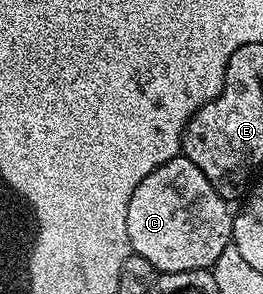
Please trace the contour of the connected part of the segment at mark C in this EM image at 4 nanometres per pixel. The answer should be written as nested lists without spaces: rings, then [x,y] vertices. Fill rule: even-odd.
[[[180,154],[153,168],[140,185],[132,188],[125,230],[131,252],[148,259],[156,273],[181,273],[185,270],[212,269],[222,251],[232,245],[233,224],[234,211],[228,201],[217,194],[209,178],[187,156]]]

